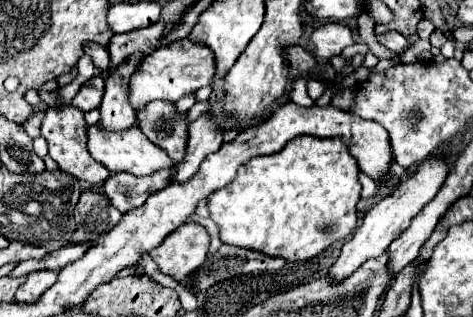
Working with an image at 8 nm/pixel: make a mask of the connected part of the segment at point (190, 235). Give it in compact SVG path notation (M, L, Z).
M185 223L173 231L157 249L149 255L159 265L159 271L171 275L175 281L185 281L197 271L209 251L209 233L199 223Z

